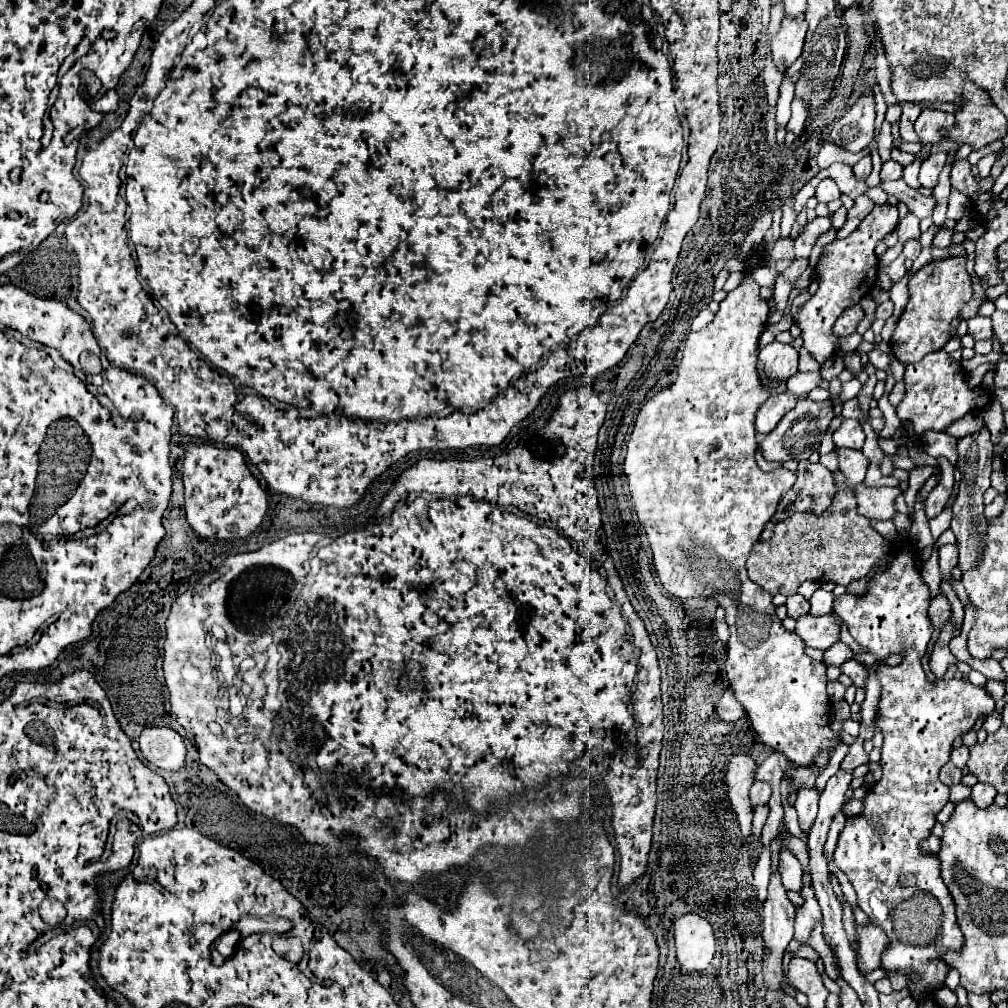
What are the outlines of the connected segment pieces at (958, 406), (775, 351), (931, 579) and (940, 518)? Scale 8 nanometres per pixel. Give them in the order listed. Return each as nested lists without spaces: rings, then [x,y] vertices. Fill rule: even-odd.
[[[935,351],[925,355],[919,363],[911,363],[905,367],[905,397],[897,405],[897,417],[901,423],[911,423],[917,437],[925,431],[945,431],[951,423],[965,417],[967,413],[981,411],[987,403],[991,403],[993,395],[981,387],[967,387],[967,373],[949,353]]]
[[[773,341],[759,351],[759,361],[769,381],[787,381],[797,373],[797,351],[791,345]]]
[[[937,549],[933,551],[927,563],[921,571],[922,578],[930,589],[930,599],[934,598],[940,592],[940,583],[942,581]]]
[[[956,496],[950,499],[949,507],[944,509],[937,517],[929,520],[929,527],[935,541],[938,540],[938,538],[941,536],[941,533],[950,528],[950,523],[952,520],[951,507],[955,502],[954,498],[956,499]]]

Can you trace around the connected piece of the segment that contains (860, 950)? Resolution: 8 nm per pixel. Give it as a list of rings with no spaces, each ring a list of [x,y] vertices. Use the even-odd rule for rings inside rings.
[[[855,923],[855,931],[857,931],[857,937],[855,937],[857,963],[859,963],[859,971],[865,975],[881,965],[881,953],[883,949],[887,949],[889,939],[883,933],[883,929],[875,927],[873,923],[865,923],[865,925]]]

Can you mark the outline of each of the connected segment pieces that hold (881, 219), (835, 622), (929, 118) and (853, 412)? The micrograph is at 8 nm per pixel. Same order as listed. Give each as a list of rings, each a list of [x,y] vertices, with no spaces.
[[[883,205],[875,207],[861,223],[859,227],[845,239],[833,241],[825,247],[825,253],[821,261],[815,267],[819,289],[817,293],[799,309],[797,313],[797,325],[801,329],[803,347],[811,353],[811,357],[823,365],[831,355],[837,351],[837,335],[833,333],[833,323],[837,317],[851,305],[857,305],[873,287],[877,281],[877,255],[875,245],[879,239],[883,239],[887,233],[895,231],[899,223],[897,207]]]
[[[835,613],[823,617],[803,615],[797,619],[795,633],[803,639],[807,647],[825,651],[831,645],[835,645],[835,641],[841,637],[841,623],[841,617],[837,617]]]
[[[923,109],[915,121],[915,131],[923,143],[939,143],[943,139],[941,129],[949,129],[955,123],[955,115],[939,109]]]
[[[849,399],[845,401],[842,405],[841,414],[845,419],[861,419],[861,417],[863,417],[863,411],[859,409],[857,399]]]

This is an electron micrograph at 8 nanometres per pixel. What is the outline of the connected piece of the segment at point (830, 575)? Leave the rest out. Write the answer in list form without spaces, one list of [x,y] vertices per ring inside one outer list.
[[[839,491],[821,517],[795,513],[787,521],[777,523],[775,535],[769,541],[759,541],[751,549],[747,573],[751,581],[771,595],[795,595],[803,581],[849,585],[851,581],[867,577],[889,547],[891,543],[871,527],[871,521],[857,513],[855,493]]]

